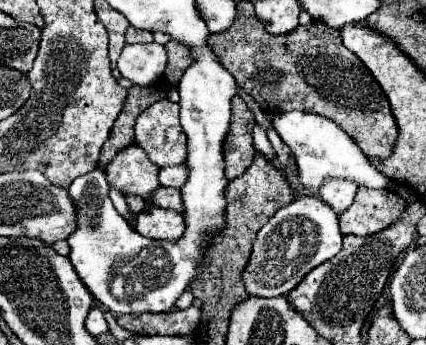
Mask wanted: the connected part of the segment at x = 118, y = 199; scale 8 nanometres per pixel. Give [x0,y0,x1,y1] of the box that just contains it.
[110,189,134,223]

